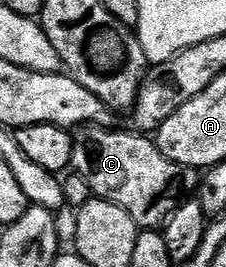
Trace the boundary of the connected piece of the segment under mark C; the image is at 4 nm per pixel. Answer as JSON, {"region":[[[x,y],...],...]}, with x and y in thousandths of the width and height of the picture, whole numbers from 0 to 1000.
{"region":[[[389,468],[350,479],[323,502],[327,547],[310,614],[323,644],[389,685],[403,727],[438,753],[496,760],[504,779],[566,790],[575,816],[606,835],[615,861],[681,865],[730,846],[757,805],[872,712],[885,674],[881,637],[814,625],[761,596],[743,596],[704,566],[695,539],[659,509],[606,491],[553,498],[527,476],[465,476],[456,468]]]}

